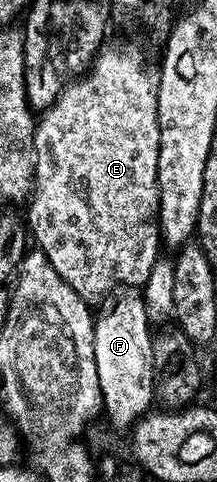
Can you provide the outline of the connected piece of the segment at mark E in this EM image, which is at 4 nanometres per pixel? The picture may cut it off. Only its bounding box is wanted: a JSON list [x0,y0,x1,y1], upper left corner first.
[26,41,162,303]

